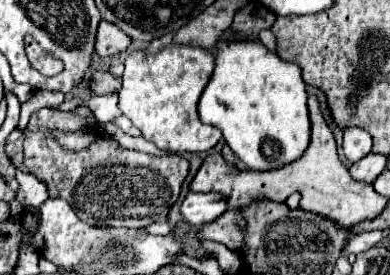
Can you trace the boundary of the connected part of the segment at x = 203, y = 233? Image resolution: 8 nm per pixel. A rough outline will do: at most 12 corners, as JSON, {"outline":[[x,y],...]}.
{"outline":[[239,208],[197,230],[201,240],[223,242],[229,250],[243,244]]}

